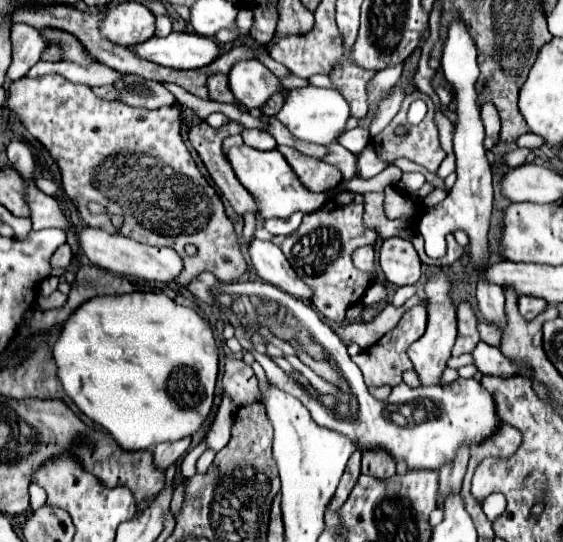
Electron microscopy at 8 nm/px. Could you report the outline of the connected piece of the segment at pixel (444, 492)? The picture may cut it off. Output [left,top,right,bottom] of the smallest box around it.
[438,449,468,509]

